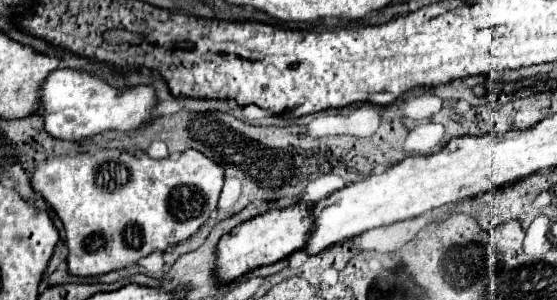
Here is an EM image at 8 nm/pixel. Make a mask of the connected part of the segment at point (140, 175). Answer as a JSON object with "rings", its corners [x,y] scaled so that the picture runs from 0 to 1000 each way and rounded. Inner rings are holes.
{"rings":[[[183,497],[172,510],[86,530],[65,557],[57,583],[57,630],[90,677],[118,763],[122,903],[140,923],[187,917],[230,877],[248,877],[276,837],[298,837],[302,817],[334,803],[388,697],[399,610],[402,563],[352,497],[334,497],[320,523],[287,537],[266,523],[259,503],[230,510],[215,497]]]}

